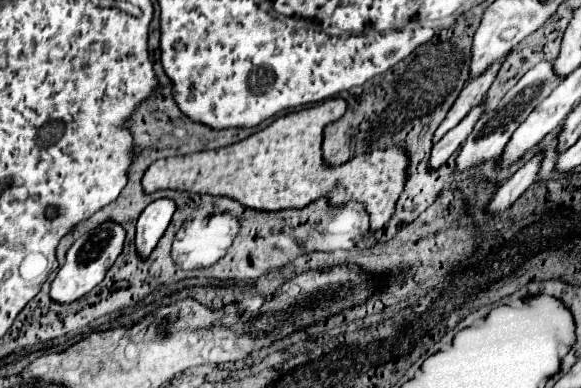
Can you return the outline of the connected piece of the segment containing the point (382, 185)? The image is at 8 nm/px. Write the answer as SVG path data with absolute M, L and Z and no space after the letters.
M331 98L319 106L285 114L243 142L235 142L219 150L195 152L191 156L157 160L143 176L143 190L147 194L163 188L189 190L197 194L221 194L255 210L303 208L319 196L327 198L331 206L343 206L351 200L359 200L371 218L371 232L375 232L395 214L395 202L403 194L407 182L409 156L403 148L391 146L355 156L343 166L333 168L325 164L321 150L323 130L327 124L342 117L346 109L347 102L343 98Z

